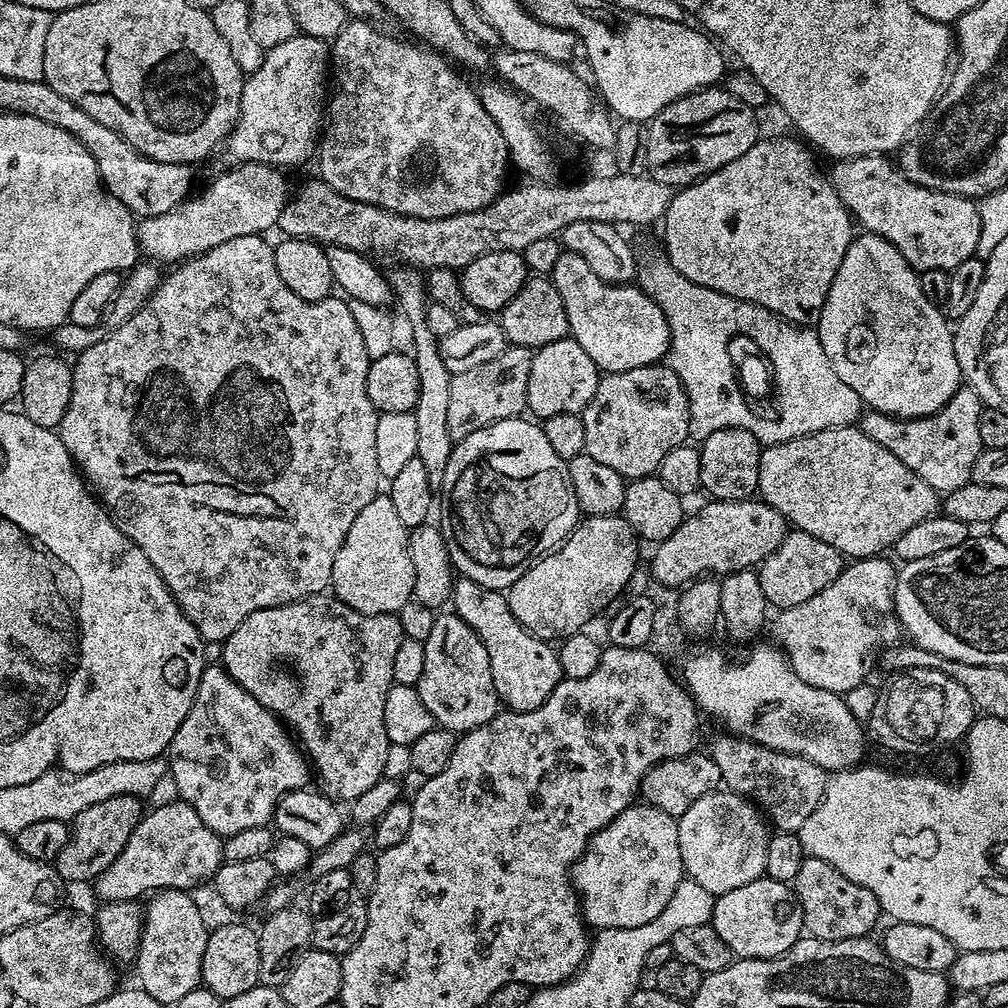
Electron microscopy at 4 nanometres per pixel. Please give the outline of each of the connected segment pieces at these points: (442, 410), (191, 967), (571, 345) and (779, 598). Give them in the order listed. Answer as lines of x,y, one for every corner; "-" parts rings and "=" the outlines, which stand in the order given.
396,266
393,269
393,272
387,273
388,282
392,286
395,303
400,303
400,308
408,319
408,328
412,331
410,355
418,366
418,402
412,409
414,423
418,429
416,457
420,459
422,466
426,466
426,474
430,474
430,486
439,490
446,478
446,462
450,462
454,447
450,426
446,426
450,411
450,382
453,376
450,370
446,370
446,362
442,362
439,339
430,334
430,326
426,326
426,310
430,301
425,277
415,268
=
162,888
147,901
148,908
146,904
142,912
140,949
134,961
140,979
137,981
150,998
158,998
166,1006
175,1006
178,998
202,984
202,954
206,954
210,928
204,925
204,916
192,896
191,891
182,888
=
565,338
550,342
550,346
535,349
530,366
530,382
526,382
527,411
533,412
531,415
536,418
583,413
598,390
601,375
596,364
590,362
590,354
586,354
586,350
582,350
582,346
578,346
574,339
=
792,530
782,542
782,546
778,546
778,550
774,550
774,554
770,554
763,564
759,565
762,594
766,594
773,609
798,606
798,602
814,598
818,590
826,590
826,586
830,586
830,582
834,582
834,578
838,578
838,574
844,571
845,567
845,557
841,556
838,550
834,550
834,546
826,546
826,542
814,538
814,534

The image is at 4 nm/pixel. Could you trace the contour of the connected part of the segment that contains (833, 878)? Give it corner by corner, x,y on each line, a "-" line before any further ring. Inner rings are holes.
805,855
794,882
794,891
802,906
804,932
819,940
838,942
846,938
868,936
871,928
882,920
878,898
874,898
866,886
850,882
846,874
838,874
838,870
834,870
830,862
822,862
822,858

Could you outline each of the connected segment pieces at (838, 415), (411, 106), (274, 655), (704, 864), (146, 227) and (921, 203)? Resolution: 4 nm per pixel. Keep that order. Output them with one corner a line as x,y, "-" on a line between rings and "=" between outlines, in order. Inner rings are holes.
648,252
645,256
639,257
638,286
654,301
658,310
662,310
662,314
666,314
666,322
670,326
670,346
668,347
666,363
669,368
674,370
674,374
678,374
678,378
686,390
688,413
690,414
688,435
693,441
703,442
706,438
710,438
710,434
714,434
714,430
737,428
738,430
750,430
750,434
754,434
754,438
758,438
761,446
767,446
778,442
792,441
794,438
804,437
806,434
817,433
818,430
851,427
859,421
864,405
858,398
857,392
851,390
850,386
846,385
835,373
834,366
831,365
826,350
822,349
820,336
817,335
815,329
792,324
757,304
751,304
738,298
730,298
726,294
718,294
718,290
710,290
706,286
698,286
698,282
690,282
690,278
678,274
678,270
674,270
674,266
669,264
667,256
663,254
655,256
654,253
=
352,18
345,23
344,29
337,34
335,40
331,41
330,95
326,103
326,123
323,125
322,135
318,141
319,179
334,190
338,190
338,194
346,198
373,204
378,208
385,208
394,214
402,214
410,218
426,218
427,220
450,218
454,214
466,214
492,204
496,201
496,197
505,191
504,179
508,176
508,168
510,172
510,157
506,138
502,136
502,130
498,128
494,118
486,112
486,106
482,106
477,89
471,88
441,53
428,46
421,46
411,39
399,40
388,32
379,32
376,26
375,23
367,20
=
332,594
308,596
298,602
290,602
266,610
254,610
254,614
250,614
242,622
242,626
238,626
238,630
234,630
222,641
222,648
224,648
222,667
228,671
230,678
234,678
234,682
238,682
238,686
242,686
242,690
246,690
254,698
258,698
258,702
262,702
262,706
266,706
275,716
279,716
285,725
291,729
305,757
310,761
314,780
320,783
317,784
319,791
334,801
351,802
358,798
358,794
370,790
370,786
374,786
374,782
385,779
383,766
386,763
387,752
390,749
388,735
386,734
386,722
384,721
386,718
386,694
390,694
392,689
394,683
392,679
394,658
398,646
402,646
405,638
399,615
362,614
358,610
346,606
=
727,790
706,794
698,798
698,802
694,802
694,806
686,810
686,814
679,816
676,825
678,846
682,850
682,862
687,879
698,882
698,886
703,886
705,890
710,890
712,896
717,897
730,890
738,890
738,886
746,886
746,882
754,882
764,876
770,828
760,809
745,796
=
237,163
232,167
234,168
222,173
213,184
206,185
200,193
197,191
189,195
188,199
183,200
174,210
139,221
136,242
139,251
143,255
145,252
149,261
172,266
191,257
201,256
206,250
214,250
214,246
222,246
222,242
230,242
230,238
268,234
271,228
275,229
279,225
282,210
290,199
288,180
284,177
287,175
281,169
268,164
=
887,155
859,156
853,160
838,160
831,165
832,185
853,221
863,231
886,238
886,242
890,242
890,246
894,246
894,250
898,250
898,254
902,254
902,258
906,258
906,262
911,268
916,269
917,273
926,270
942,270
949,273
954,266
958,266
958,262
973,259
976,256
978,234
982,234
979,203
966,196
935,192
933,188
923,188
920,184
910,182
899,167
888,160
891,159

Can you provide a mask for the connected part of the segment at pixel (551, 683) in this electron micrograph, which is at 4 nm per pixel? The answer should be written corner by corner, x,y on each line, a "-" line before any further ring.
460,578
453,583
451,607
482,638
486,654
490,654
490,674
501,705
513,712
538,710
564,679
557,649
549,641
540,640
518,623
508,605
507,595
495,588

